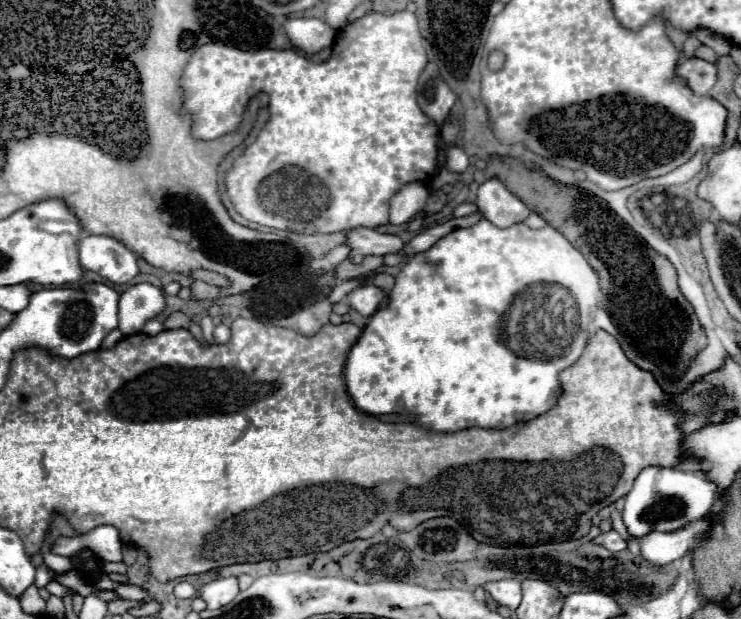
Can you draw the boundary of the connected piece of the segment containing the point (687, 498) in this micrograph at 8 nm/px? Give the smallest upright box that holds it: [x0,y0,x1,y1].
[623,468,719,538]

